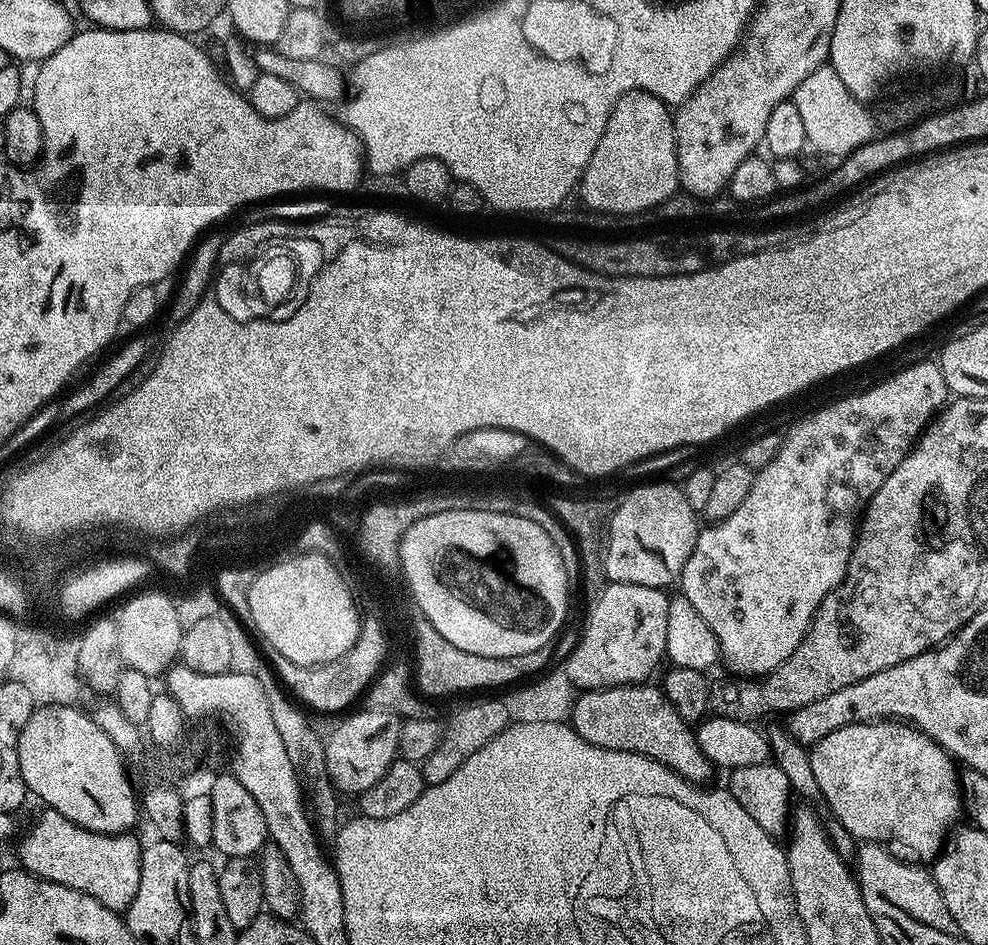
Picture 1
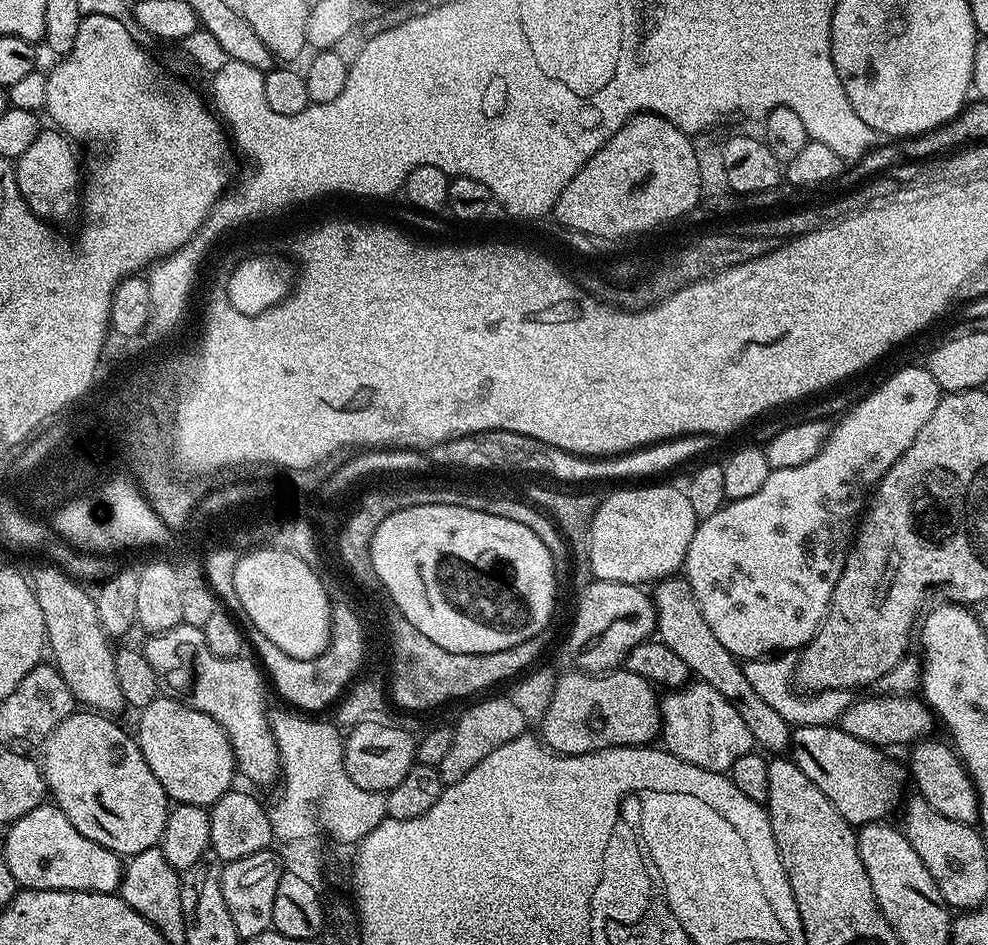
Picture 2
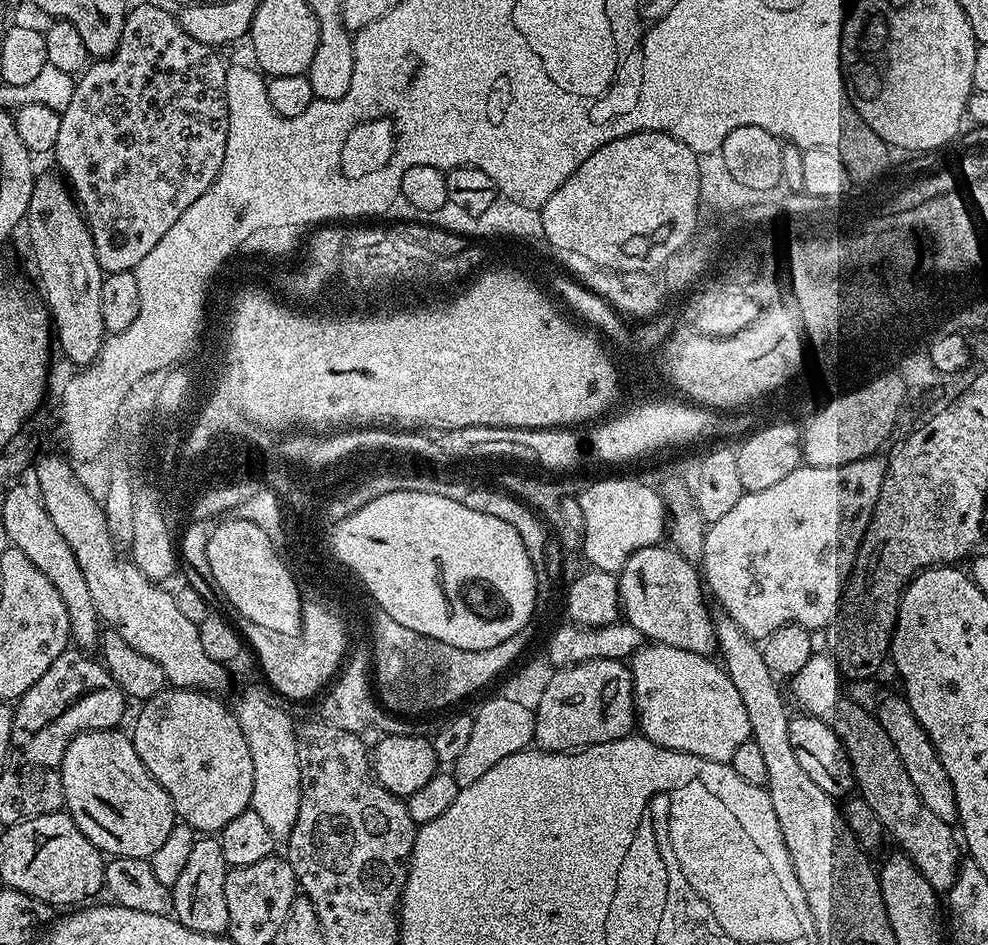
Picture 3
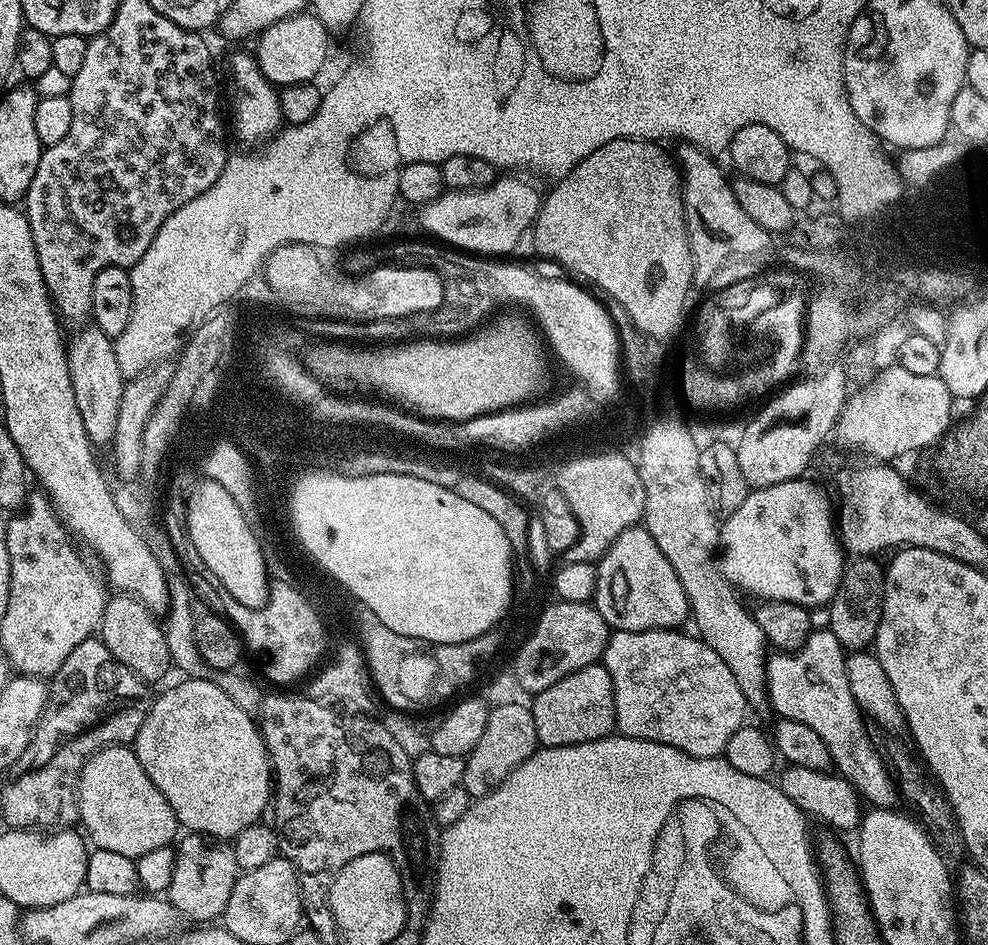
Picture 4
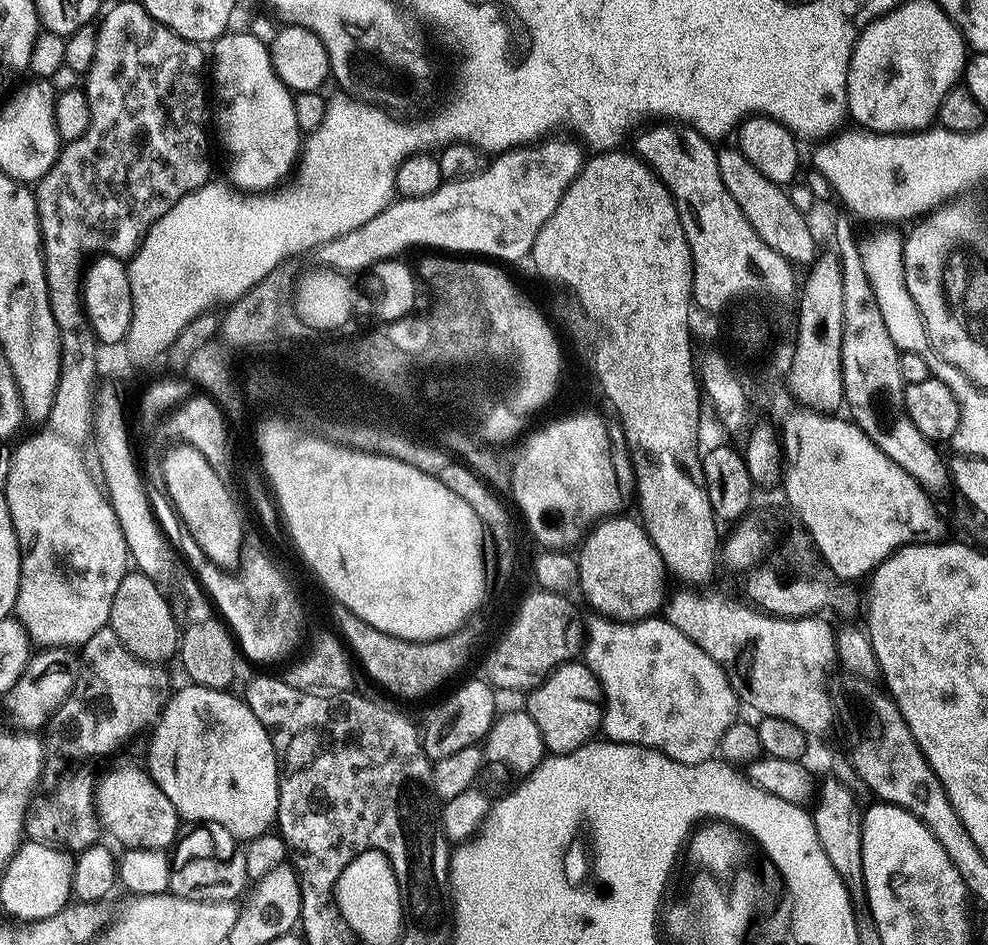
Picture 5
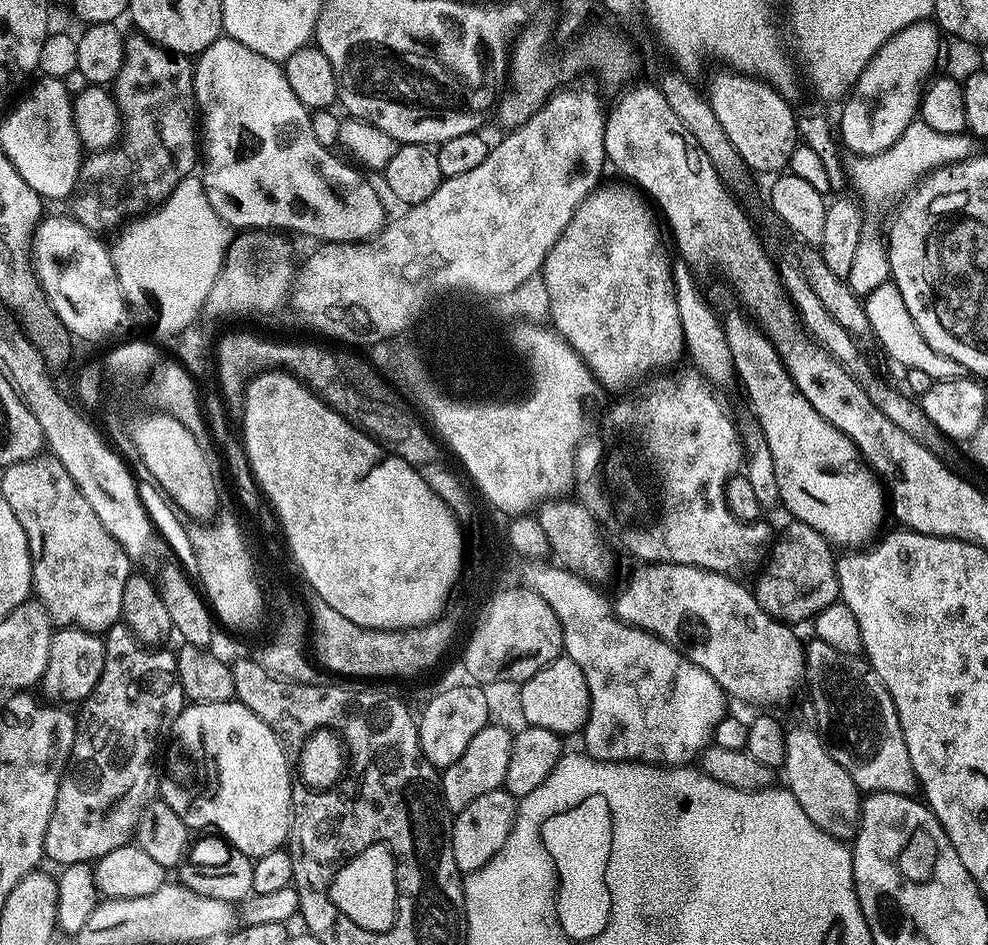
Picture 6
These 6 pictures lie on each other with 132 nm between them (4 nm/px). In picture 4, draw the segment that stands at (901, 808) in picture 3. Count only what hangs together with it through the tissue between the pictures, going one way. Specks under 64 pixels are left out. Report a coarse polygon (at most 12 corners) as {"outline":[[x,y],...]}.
{"outline":[[813,630],[767,657],[777,717],[810,726],[872,808],[893,769],[850,690],[844,645]]}

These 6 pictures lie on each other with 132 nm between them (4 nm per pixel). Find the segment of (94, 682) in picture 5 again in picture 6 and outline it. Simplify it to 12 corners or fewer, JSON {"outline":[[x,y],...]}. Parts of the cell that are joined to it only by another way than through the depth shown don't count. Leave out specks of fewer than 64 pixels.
{"outline":[[104,636],[76,769],[44,839],[59,866],[133,843],[156,743],[186,706],[176,652]]}

